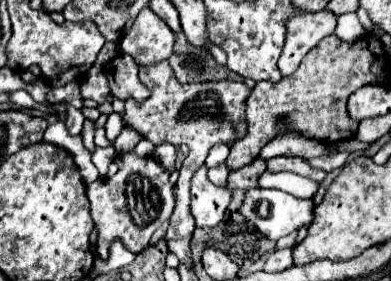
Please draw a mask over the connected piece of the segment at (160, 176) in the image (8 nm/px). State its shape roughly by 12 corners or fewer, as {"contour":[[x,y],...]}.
{"contour":[[151,157],[87,185],[97,249],[141,253],[169,221],[169,173]]}

